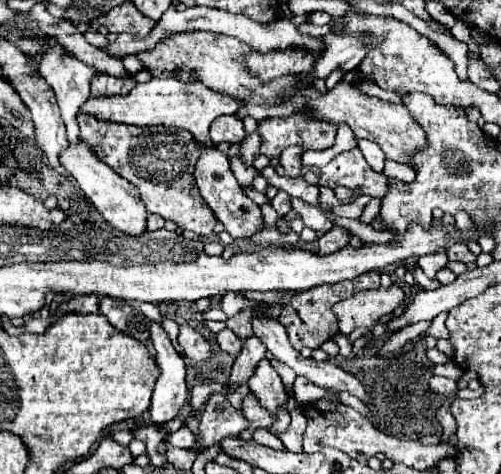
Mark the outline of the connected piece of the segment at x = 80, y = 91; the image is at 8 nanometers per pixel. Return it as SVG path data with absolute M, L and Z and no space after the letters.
M52 39L52 55L40 61L40 75L52 85L58 105L62 109L62 119L68 129L68 139L80 139L78 129L78 109L84 99L90 95L90 79L96 75L92 65L82 63L80 59L64 59L64 55L56 55L56 39Z

